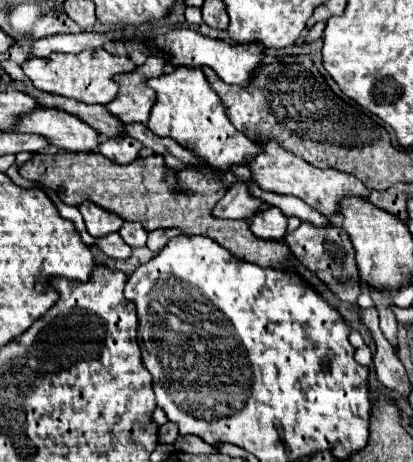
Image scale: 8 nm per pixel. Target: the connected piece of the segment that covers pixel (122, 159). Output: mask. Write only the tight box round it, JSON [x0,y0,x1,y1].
[98,136,142,164]

